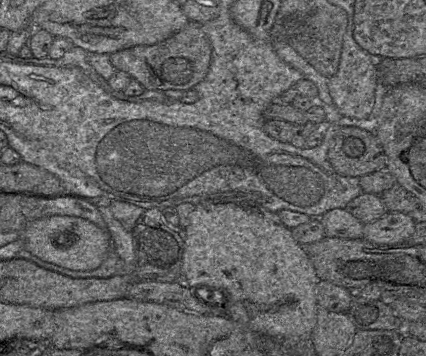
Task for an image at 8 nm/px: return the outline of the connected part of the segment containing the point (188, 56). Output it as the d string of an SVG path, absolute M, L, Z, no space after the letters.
M189 21L183 29L158 44L120 50L109 58L117 71L129 74L145 90L188 91L206 77L212 59L212 46L202 24Z

